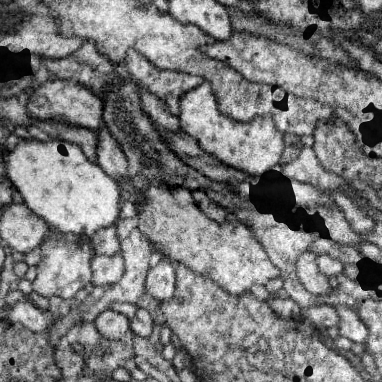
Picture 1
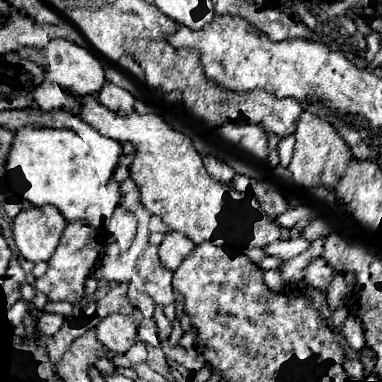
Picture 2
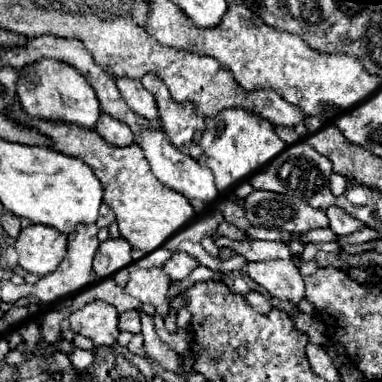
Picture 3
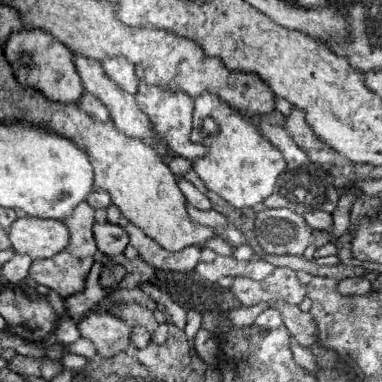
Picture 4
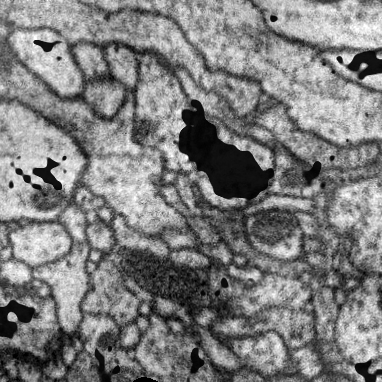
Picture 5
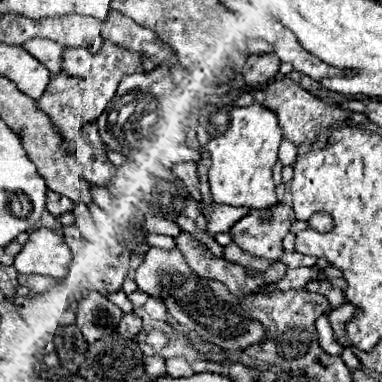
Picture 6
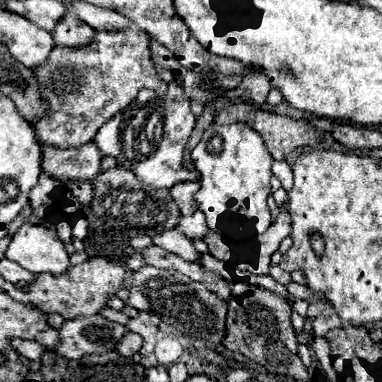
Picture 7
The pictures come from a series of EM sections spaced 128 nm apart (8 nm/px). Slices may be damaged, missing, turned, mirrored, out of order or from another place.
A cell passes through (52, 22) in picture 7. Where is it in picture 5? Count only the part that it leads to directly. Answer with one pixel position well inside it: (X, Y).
(92, 61)

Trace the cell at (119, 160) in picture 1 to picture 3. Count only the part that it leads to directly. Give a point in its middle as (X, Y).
(116, 133)

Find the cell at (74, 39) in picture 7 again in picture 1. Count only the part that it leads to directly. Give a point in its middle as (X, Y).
(155, 109)

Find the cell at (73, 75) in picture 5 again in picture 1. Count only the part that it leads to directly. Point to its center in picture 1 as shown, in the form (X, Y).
(60, 100)

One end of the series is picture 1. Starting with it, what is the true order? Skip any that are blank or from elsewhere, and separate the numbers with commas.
1, 2, 3, 4, 5, 6, 7

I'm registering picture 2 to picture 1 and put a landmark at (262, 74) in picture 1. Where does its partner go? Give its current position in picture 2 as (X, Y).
(247, 78)

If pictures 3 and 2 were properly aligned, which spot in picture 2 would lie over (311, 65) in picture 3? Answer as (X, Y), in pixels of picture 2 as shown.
(290, 54)

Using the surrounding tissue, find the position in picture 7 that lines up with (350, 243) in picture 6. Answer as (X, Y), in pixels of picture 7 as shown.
(336, 259)

